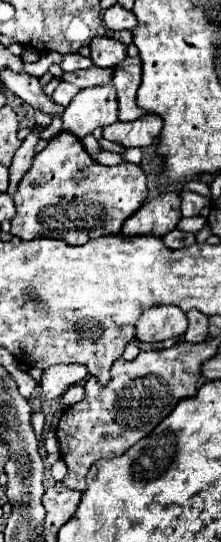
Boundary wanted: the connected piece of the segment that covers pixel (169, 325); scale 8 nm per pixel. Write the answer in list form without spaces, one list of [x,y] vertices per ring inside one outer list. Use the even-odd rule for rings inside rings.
[[[155,305],[149,307],[137,323],[137,339],[145,343],[161,343],[171,337],[181,337],[187,331],[187,317],[179,307]]]

